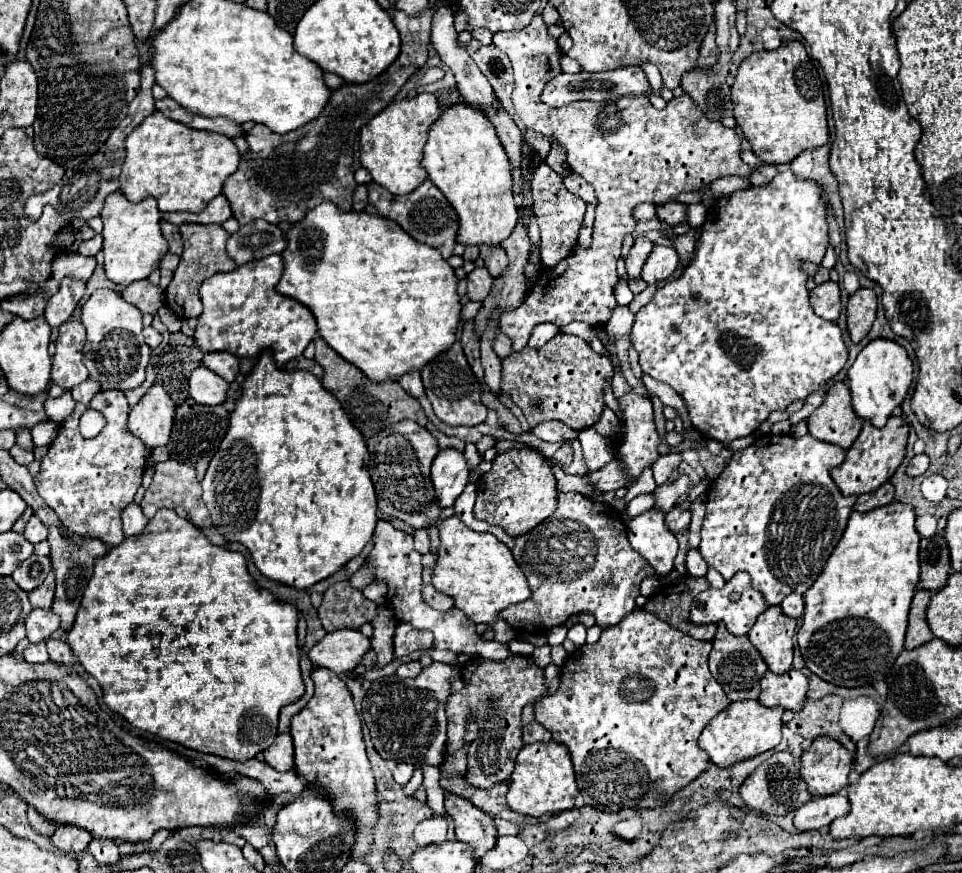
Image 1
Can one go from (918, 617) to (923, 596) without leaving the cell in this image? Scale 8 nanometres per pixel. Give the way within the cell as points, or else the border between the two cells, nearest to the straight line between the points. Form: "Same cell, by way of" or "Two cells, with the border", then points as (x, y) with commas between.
Same cell, by way of (921, 607)

